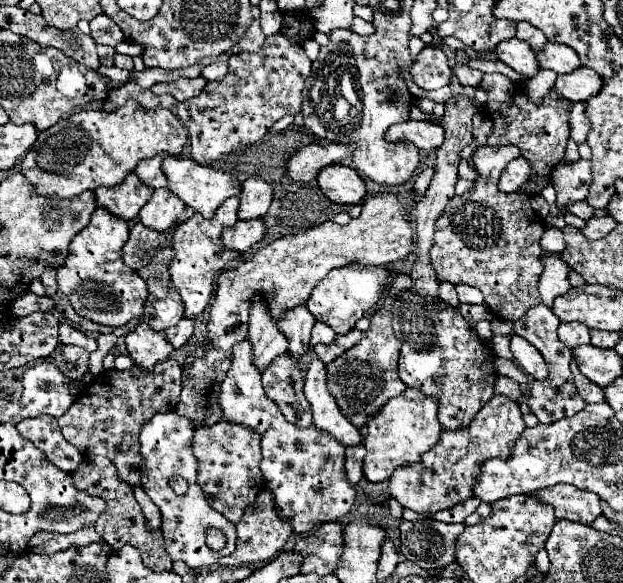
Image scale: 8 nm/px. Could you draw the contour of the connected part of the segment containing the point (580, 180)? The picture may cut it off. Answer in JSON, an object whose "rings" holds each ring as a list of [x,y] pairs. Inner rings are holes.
{"rings":[[[577,160],[571,164],[559,164],[553,174],[551,182],[557,190],[555,206],[561,214],[567,212],[567,206],[575,204],[577,200],[585,200],[591,186],[591,162],[589,160]]]}

